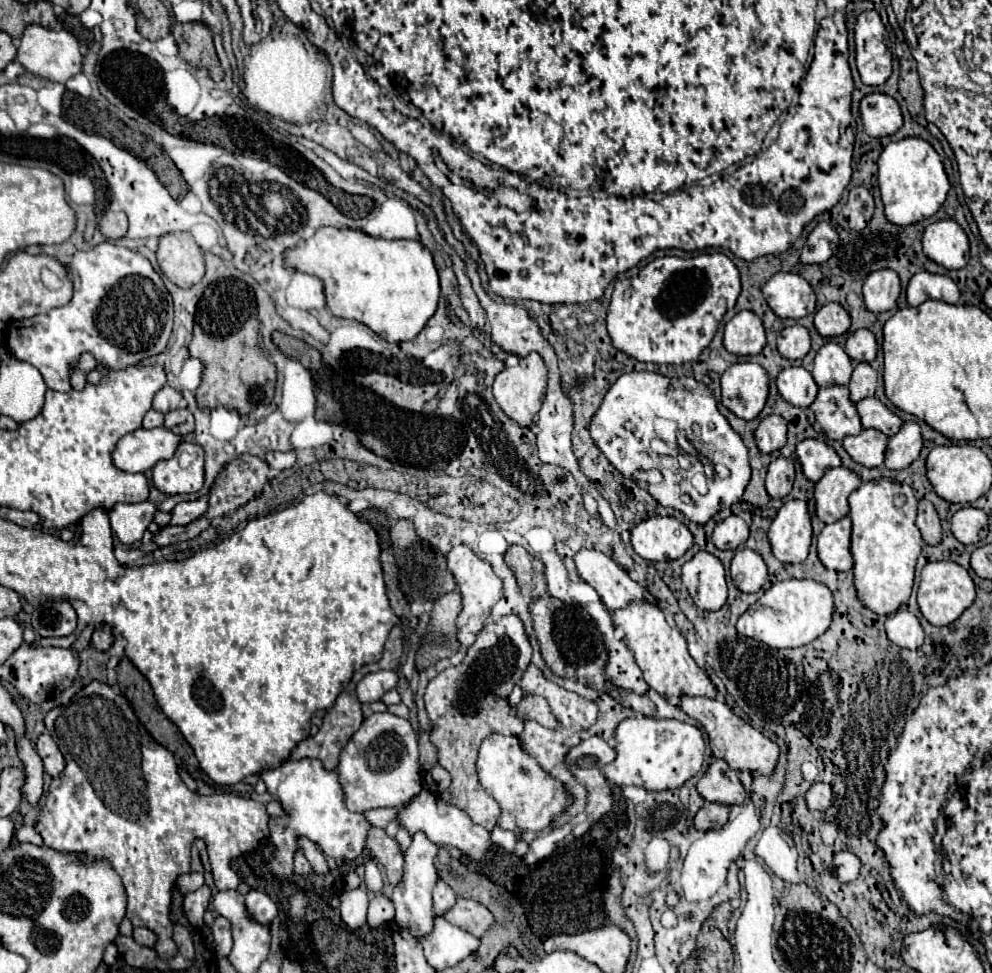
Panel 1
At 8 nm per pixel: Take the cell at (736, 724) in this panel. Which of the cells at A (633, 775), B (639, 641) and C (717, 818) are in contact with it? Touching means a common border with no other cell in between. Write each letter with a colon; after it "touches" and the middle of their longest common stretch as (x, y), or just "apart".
A: touches (703, 732)
B: touches (696, 695)
C: apart

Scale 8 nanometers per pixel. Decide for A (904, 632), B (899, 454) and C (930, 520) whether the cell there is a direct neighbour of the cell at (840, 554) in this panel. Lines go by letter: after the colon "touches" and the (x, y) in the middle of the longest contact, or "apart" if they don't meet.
A: apart
B: apart
C: apart

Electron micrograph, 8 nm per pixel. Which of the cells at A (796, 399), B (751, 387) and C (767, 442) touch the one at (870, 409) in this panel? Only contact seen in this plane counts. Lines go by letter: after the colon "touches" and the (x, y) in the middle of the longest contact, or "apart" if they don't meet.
A: apart
B: apart
C: apart

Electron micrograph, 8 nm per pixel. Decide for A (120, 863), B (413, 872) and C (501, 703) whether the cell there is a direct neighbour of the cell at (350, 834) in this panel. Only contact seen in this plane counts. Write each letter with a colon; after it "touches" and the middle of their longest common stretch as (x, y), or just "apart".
A: touches (268, 829)
B: apart
C: apart

